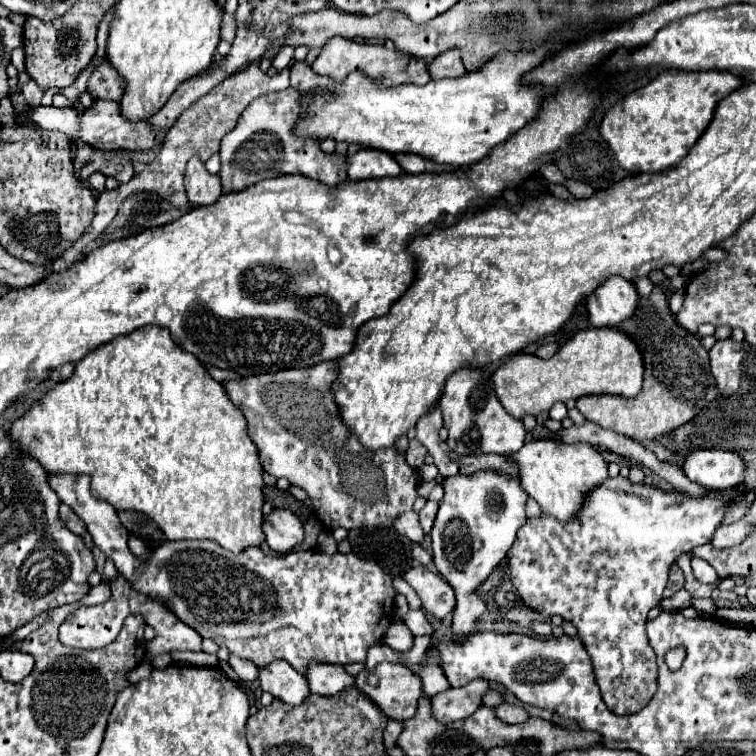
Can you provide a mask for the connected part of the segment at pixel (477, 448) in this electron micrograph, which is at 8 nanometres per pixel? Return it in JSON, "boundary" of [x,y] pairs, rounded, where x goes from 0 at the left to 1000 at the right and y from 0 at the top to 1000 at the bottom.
{"boundary":[[[611,485],[590,501],[590,512],[582,525],[582,538],[587,546],[587,565],[595,573],[593,589],[603,602],[672,602],[683,599],[693,589],[693,560],[672,549],[664,533],[659,533],[659,525],[653,522],[653,507],[648,507],[648,501],[651,496],[643,488],[627,491],[627,485]]]}

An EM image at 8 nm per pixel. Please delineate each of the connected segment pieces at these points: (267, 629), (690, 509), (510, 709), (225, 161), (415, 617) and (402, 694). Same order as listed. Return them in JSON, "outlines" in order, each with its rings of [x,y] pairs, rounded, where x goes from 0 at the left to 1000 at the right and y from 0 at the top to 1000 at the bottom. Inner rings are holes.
{"outlines":[[[[74,626],[63,628],[63,639],[69,649],[79,655],[79,663],[114,692],[124,721],[153,745],[153,753],[167,761],[180,782],[193,782],[193,787],[214,792],[238,821],[259,832],[267,843],[283,845],[288,853],[302,856],[307,866],[328,872],[339,882],[347,882],[360,872],[376,872],[402,893],[407,874],[415,869],[450,880],[481,874],[487,856],[500,851],[516,827],[524,790],[516,771],[519,766],[497,745],[476,739],[468,731],[431,734],[421,726],[405,726],[357,739],[344,724],[331,724],[310,734],[288,724],[283,716],[220,716],[201,729],[198,742],[185,742],[167,721],[169,702],[159,694],[153,673],[146,671],[146,665],[122,657],[116,628]]],[[[817,628],[799,634],[799,639],[780,649],[775,665],[770,665],[772,671],[765,679],[765,687],[738,692],[730,681],[717,679],[714,684],[696,687],[693,697],[688,697],[680,724],[675,724],[669,734],[672,761],[680,779],[690,798],[712,808],[717,816],[741,813],[762,829],[762,840],[770,845],[770,853],[783,872],[794,919],[815,946],[844,943],[868,917],[870,880],[854,843],[854,821],[857,808],[876,795],[886,747],[902,731],[913,731],[918,724],[939,718],[960,673],[989,649],[992,647],[984,642],[968,644],[966,649],[934,649],[931,657],[913,657],[907,652],[876,649],[854,639],[836,639]]],[[[664,930],[664,933],[659,933],[653,940],[656,940],[659,951],[664,951],[667,956],[675,956],[675,959],[690,956],[690,954],[698,951],[698,943],[696,943],[690,935],[675,933],[675,930]]],[[[386,115],[347,126],[336,131],[325,147],[317,152],[310,173],[294,181],[291,192],[291,234],[294,234],[294,253],[310,255],[320,253],[328,245],[336,245],[347,237],[368,234],[376,229],[394,229],[410,237],[418,237],[431,245],[447,245],[460,237],[458,231],[458,210],[447,202],[426,202],[423,189],[407,181],[389,179],[389,163],[399,152],[397,144],[397,123]]],[[[553,806],[553,808],[540,808],[537,813],[534,813],[534,824],[540,827],[540,832],[545,835],[545,840],[574,840],[574,832],[571,832],[571,827],[563,821],[563,813],[561,813],[561,808],[558,806]]],[[[505,874],[492,885],[479,885],[471,893],[471,909],[481,919],[487,919],[503,935],[503,940],[508,940],[511,948],[524,951],[524,954],[537,954],[537,951],[548,948],[550,935],[553,935],[553,922],[558,919],[556,898],[534,880],[516,877],[516,874]]]]}

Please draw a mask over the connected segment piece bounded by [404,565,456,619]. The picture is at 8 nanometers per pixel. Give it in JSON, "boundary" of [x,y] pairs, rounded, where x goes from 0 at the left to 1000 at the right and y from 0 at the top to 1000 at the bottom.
{"boundary":[[[545,750],[534,758],[534,769],[550,782],[550,787],[558,792],[558,806],[579,819],[595,813],[603,803],[601,779],[574,755],[566,755],[566,750]]]}

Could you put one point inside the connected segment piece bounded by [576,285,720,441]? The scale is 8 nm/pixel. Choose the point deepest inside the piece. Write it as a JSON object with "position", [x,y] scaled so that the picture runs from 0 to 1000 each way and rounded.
{"position":[896,507]}

